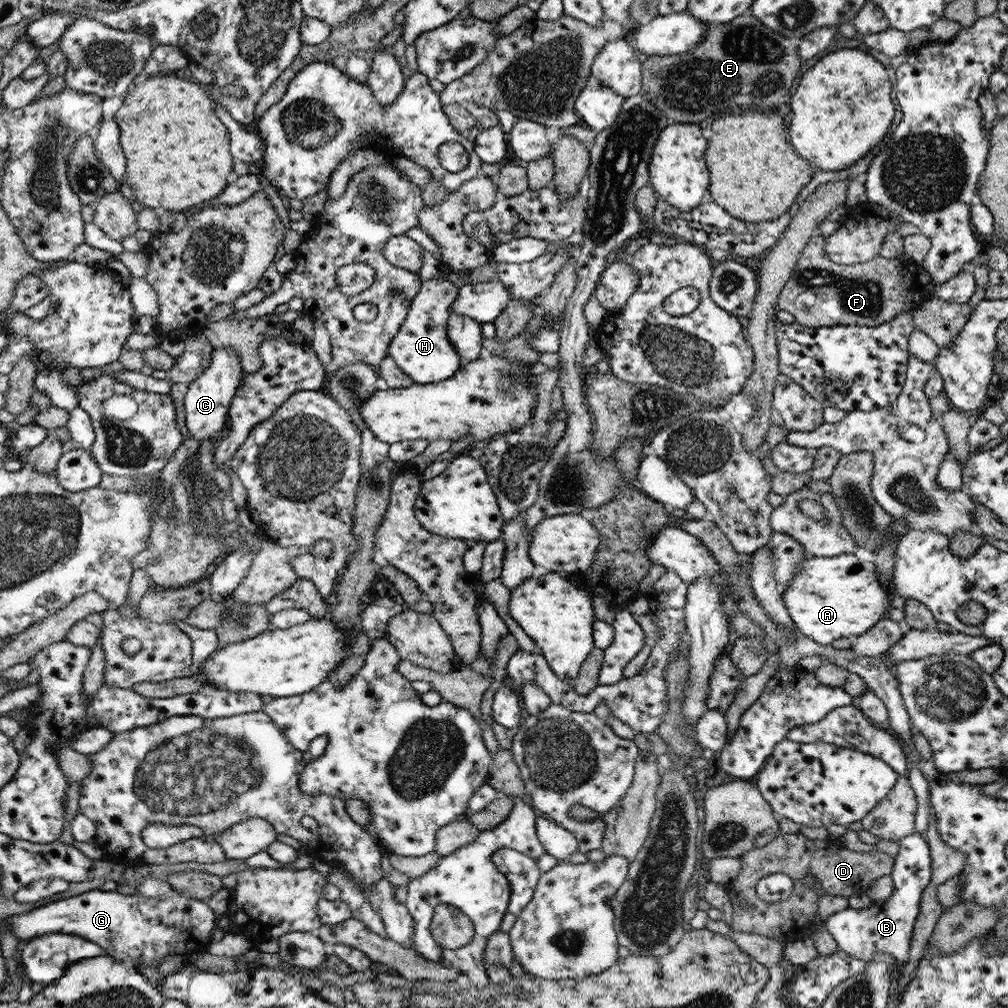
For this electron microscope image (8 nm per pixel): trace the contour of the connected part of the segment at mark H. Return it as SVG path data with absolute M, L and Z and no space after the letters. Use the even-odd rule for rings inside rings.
M444 275L421 282L421 288L412 300L408 317L402 323L387 348L387 356L416 384L434 384L450 379L462 367L460 353L448 337L451 305L460 290Z

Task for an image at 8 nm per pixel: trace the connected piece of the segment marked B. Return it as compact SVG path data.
M914 830L912 834L899 840L899 852L895 857L893 871L890 874L894 883L892 896L888 896L888 900L876 902L870 908L855 909L848 906L847 909L830 915L824 921L824 928L834 937L839 950L850 956L868 961L878 951L892 953L894 964L892 964L892 972L890 972L890 981L892 981L893 987L896 987L899 976L902 974L902 967L910 953L914 925L920 914L921 896L932 876L930 869L928 839L922 833Z

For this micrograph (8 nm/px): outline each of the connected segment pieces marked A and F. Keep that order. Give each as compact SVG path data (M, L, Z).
M840 553L829 557L806 558L796 576L784 586L782 599L796 628L818 644L830 645L837 638L855 638L870 630L892 608L890 589L876 573L874 562Z
M817 234L809 238L806 247L799 256L796 267L793 269L792 277L780 291L777 309L792 314L796 323L808 327L820 328L851 324L875 327L890 323L901 313L912 312L922 306L927 299L935 297L936 286L934 284L925 286L918 282L920 272L924 272L920 266L903 258L883 258L880 254L876 255L872 261L868 260L862 264L854 264L853 266L836 264L831 262L825 253L825 237Z

